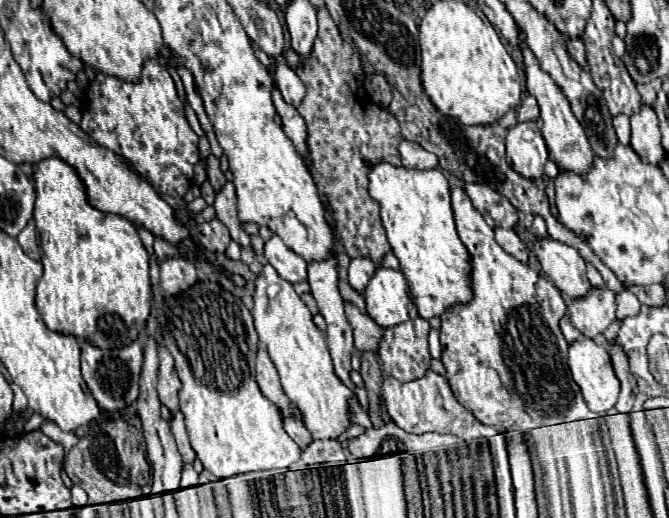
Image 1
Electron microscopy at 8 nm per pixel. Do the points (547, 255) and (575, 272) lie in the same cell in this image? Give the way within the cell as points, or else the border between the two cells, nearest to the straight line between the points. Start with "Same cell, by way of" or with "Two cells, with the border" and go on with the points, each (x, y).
Same cell, by way of (562, 267)

